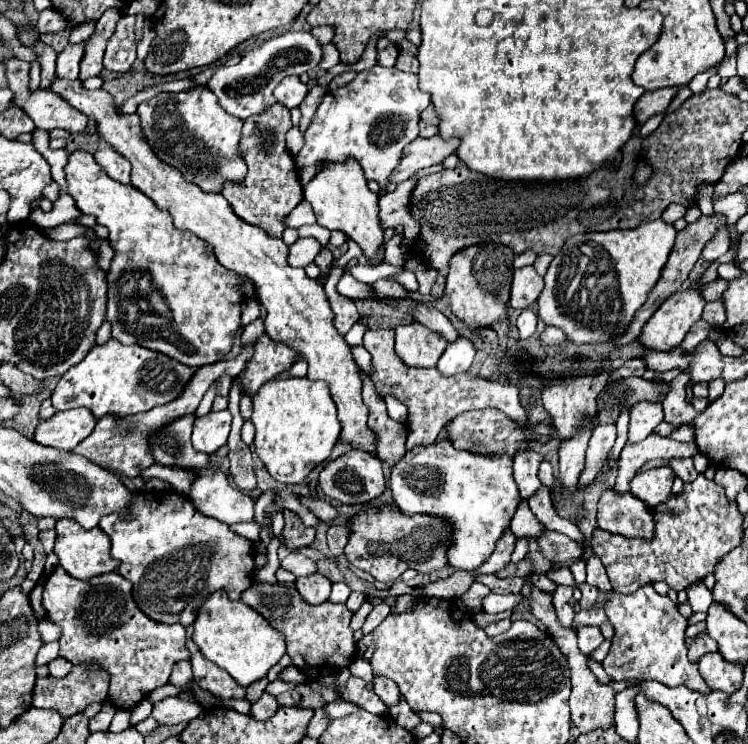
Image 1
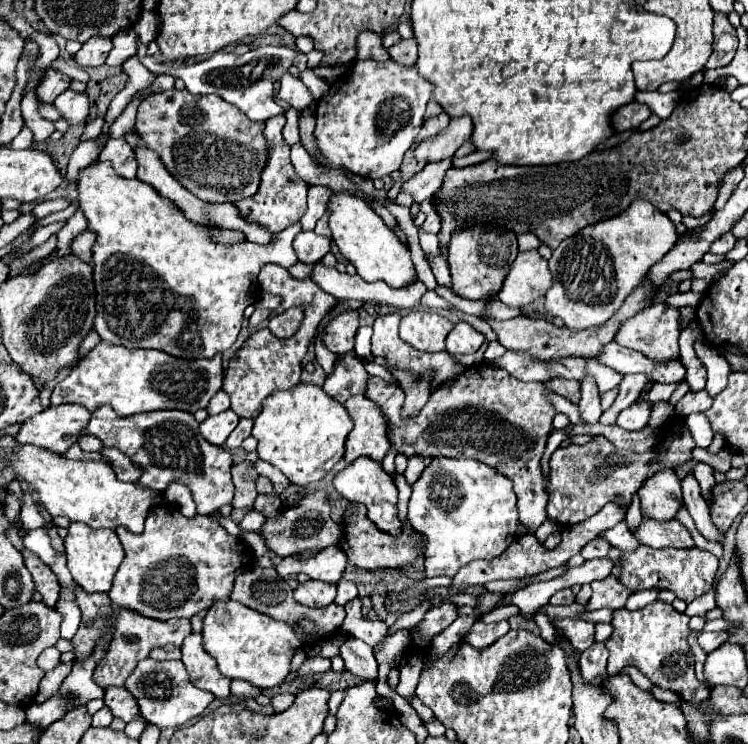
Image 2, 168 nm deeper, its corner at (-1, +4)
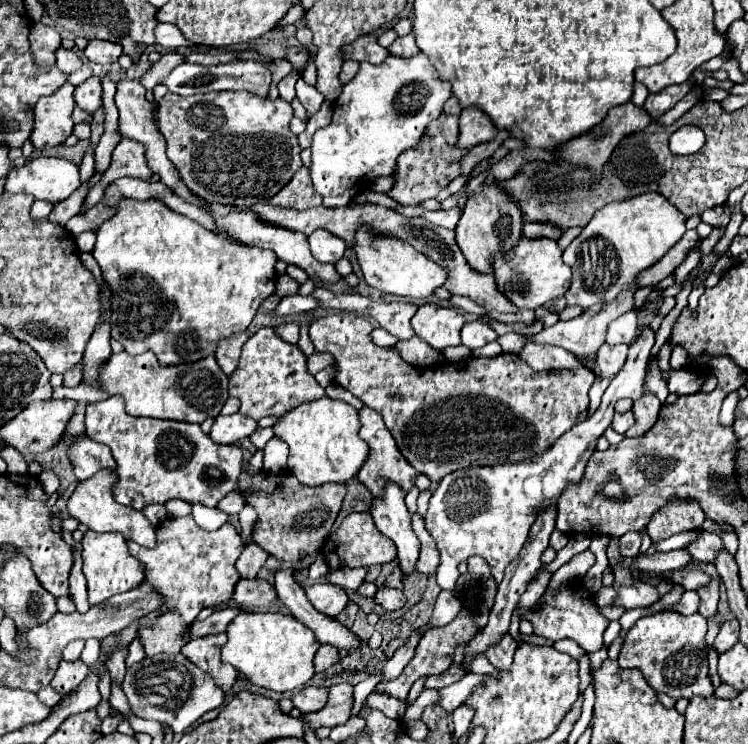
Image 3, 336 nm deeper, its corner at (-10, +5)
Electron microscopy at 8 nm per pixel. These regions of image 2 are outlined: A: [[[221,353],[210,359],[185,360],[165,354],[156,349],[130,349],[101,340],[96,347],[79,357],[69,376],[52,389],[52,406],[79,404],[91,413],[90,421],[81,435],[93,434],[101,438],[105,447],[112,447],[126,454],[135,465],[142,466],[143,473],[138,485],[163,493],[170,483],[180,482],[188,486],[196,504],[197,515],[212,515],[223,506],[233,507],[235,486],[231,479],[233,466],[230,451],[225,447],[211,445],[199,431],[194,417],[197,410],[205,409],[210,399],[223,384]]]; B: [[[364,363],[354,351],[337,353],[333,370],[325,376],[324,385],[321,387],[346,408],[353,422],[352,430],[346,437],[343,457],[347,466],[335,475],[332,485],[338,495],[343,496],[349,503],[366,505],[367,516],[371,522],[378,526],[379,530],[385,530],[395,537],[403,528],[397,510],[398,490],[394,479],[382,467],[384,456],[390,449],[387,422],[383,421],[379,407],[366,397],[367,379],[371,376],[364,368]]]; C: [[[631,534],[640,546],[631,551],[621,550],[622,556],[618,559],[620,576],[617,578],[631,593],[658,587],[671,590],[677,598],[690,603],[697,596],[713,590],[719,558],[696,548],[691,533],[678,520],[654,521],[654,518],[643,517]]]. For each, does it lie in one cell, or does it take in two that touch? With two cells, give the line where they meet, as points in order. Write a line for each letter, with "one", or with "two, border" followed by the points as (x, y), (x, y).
A: two, border (90, 412), (99, 406), (108, 405), (123, 416), (171, 408), (184, 409), (193, 414)
B: two, border (381, 463), (371, 457), (360, 456), (347, 465)
C: two, border (640, 543), (657, 548), (668, 546), (674, 548), (694, 547)

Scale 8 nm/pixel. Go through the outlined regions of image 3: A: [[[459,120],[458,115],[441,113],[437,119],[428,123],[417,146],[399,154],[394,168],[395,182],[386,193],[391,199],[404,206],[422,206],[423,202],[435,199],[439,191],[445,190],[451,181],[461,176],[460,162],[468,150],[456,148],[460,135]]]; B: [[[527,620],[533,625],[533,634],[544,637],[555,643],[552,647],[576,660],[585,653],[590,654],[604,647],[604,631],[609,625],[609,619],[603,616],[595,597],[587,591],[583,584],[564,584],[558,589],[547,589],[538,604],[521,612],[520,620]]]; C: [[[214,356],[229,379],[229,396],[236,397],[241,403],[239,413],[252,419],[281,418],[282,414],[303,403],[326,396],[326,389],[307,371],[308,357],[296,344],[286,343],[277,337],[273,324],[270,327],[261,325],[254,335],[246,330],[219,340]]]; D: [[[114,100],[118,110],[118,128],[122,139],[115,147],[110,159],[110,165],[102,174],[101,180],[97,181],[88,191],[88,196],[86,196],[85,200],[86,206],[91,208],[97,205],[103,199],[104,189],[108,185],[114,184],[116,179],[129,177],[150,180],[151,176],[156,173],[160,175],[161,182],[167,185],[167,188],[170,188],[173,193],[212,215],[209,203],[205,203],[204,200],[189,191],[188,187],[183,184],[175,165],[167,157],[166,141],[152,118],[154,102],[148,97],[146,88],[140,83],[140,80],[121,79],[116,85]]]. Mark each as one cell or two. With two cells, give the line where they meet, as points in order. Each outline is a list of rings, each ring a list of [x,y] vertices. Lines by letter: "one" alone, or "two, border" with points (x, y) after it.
A: one
B: two, border (555, 643), (559, 639), (568, 638), (576, 642), (586, 652)
C: two, border (252, 335), (242, 345), (238, 364), (228, 377)
D: two, border (122, 137), (134, 139), (143, 146), (145, 149), (145, 160), (153, 173)

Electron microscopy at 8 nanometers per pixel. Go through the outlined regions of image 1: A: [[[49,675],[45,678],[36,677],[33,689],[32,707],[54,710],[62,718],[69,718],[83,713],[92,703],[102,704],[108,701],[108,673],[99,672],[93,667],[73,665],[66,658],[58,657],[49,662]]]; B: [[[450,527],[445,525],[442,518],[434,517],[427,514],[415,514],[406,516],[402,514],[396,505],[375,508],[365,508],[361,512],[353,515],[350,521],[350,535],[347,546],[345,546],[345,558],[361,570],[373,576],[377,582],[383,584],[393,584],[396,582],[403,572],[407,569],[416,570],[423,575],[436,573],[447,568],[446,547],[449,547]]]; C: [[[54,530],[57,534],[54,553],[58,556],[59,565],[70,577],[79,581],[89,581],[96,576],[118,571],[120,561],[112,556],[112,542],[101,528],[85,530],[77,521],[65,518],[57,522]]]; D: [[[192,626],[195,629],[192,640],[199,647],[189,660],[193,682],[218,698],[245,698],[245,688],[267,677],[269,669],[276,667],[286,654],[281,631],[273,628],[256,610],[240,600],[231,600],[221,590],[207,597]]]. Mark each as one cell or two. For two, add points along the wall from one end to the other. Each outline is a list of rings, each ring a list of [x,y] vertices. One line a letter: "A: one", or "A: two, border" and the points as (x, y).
A: two, border (73, 665), (63, 677), (58, 678), (49, 675)
B: one
C: one
D: two, border (199, 651), (217, 666), (221, 667), (238, 684), (245, 687)

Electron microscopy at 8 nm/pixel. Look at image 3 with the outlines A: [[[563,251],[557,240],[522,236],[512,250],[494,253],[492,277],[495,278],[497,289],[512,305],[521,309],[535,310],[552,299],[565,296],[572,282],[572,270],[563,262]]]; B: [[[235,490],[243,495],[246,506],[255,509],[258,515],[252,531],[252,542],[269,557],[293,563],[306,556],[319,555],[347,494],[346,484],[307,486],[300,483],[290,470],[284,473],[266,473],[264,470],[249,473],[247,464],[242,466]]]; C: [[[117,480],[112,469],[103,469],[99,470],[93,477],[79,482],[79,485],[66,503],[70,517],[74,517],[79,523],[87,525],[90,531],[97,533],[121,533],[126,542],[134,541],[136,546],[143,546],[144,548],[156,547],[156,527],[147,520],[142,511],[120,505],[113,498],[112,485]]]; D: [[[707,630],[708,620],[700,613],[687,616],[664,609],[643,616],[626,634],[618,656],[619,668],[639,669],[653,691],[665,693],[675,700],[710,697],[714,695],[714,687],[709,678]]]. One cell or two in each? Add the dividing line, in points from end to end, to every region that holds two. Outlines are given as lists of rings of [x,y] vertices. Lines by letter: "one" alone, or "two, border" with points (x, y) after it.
A: one
B: one
C: one
D: one

